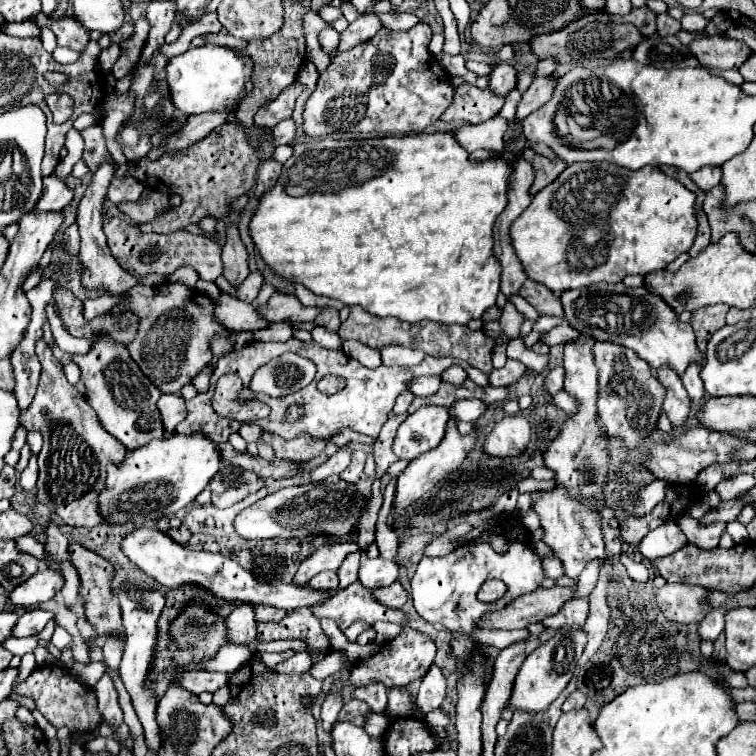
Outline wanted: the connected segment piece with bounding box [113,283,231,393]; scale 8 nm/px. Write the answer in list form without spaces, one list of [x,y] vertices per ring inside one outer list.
[[[163,283],[153,287],[137,285],[127,293],[127,299],[119,307],[113,307],[113,313],[123,313],[127,309],[135,311],[141,321],[139,333],[127,349],[139,369],[163,393],[179,393],[185,383],[191,383],[191,379],[207,367],[213,359],[213,337],[219,335],[231,339],[231,333],[215,319],[215,301],[183,283]]]

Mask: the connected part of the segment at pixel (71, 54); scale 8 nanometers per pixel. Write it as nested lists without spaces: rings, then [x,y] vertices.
[[[57,47],[53,52],[53,57],[61,64],[70,64],[79,59],[79,53],[66,47]]]

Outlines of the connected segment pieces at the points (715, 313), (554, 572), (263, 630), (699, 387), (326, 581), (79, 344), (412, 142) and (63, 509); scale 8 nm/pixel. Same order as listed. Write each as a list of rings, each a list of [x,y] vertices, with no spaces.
[[[713,305],[713,307],[703,307],[701,311],[693,311],[691,327],[697,335],[697,347],[701,347],[701,351],[705,351],[707,341],[713,337],[713,333],[725,325],[727,311],[729,307],[725,305]]]
[[[543,557],[543,567],[545,567],[545,575],[551,579],[559,579],[565,575],[565,567],[557,557]]]
[[[311,609],[291,611],[285,619],[277,623],[257,622],[257,634],[261,640],[301,639],[311,647],[329,647],[327,635],[321,631],[319,619]]]
[[[695,365],[695,367],[687,367],[687,371],[683,375],[683,385],[689,393],[689,399],[695,401],[695,403],[701,403],[705,399],[705,387],[701,383],[699,373],[701,373],[701,367]]]
[[[333,571],[319,573],[319,575],[315,575],[307,585],[313,587],[313,589],[331,589],[331,591],[335,591],[337,585],[339,585],[339,583],[337,583],[337,573],[333,573]]]
[[[51,303],[47,305],[46,313],[55,342],[61,350],[72,354],[86,354],[91,350],[92,343],[88,339],[73,337],[64,329]]]
[[[435,131],[435,133],[419,133],[405,137],[375,137],[375,139],[311,139],[305,143],[297,143],[293,147],[293,155],[283,165],[281,177],[271,191],[263,195],[259,201],[257,213],[249,223],[251,239],[261,253],[265,265],[269,265],[275,273],[287,277],[289,281],[299,281],[307,289],[317,295],[339,299],[345,305],[359,305],[367,313],[377,317],[397,317],[403,321],[439,321],[445,325],[467,325],[471,319],[483,319],[485,311],[495,305],[499,295],[501,281],[501,263],[493,255],[493,225],[501,211],[507,207],[509,199],[509,181],[513,175],[513,163],[503,155],[471,161],[467,159],[467,151],[457,143],[455,131]]]
[[[43,339],[35,347],[41,361],[41,379],[33,403],[21,413],[21,425],[29,431],[37,429],[43,433],[43,449],[39,453],[39,501],[55,511],[67,525],[91,527],[93,511],[99,511],[99,493],[105,491],[107,465],[121,463],[127,449],[113,439],[97,419],[97,413],[77,387],[71,387],[63,375],[63,365],[51,355],[51,349]]]

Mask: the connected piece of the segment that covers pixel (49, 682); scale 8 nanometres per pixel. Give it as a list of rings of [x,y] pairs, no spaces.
[[[59,665],[37,667],[23,683],[15,687],[15,693],[23,697],[31,697],[37,709],[43,713],[43,717],[57,729],[67,727],[71,733],[85,733],[85,731],[93,731],[101,721],[101,713],[97,709],[97,699],[93,695],[93,689],[79,683],[71,673],[65,673],[65,669]]]

